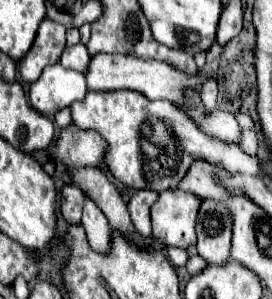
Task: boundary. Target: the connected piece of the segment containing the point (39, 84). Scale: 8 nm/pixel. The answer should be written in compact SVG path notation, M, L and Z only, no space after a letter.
M60 62L44 68L40 78L30 84L28 100L34 110L52 118L58 110L84 100L88 88L84 74L64 68Z

